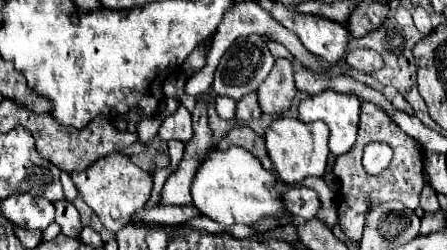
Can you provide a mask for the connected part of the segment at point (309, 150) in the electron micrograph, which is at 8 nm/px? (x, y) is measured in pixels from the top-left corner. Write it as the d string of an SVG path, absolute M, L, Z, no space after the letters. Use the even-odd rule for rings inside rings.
M279 117L269 123L265 129L265 147L267 155L275 165L277 177L285 183L301 183L305 177L321 177L325 173L327 165L327 139L329 139L329 129L323 121L313 121L313 123L303 123L299 119L291 117Z

